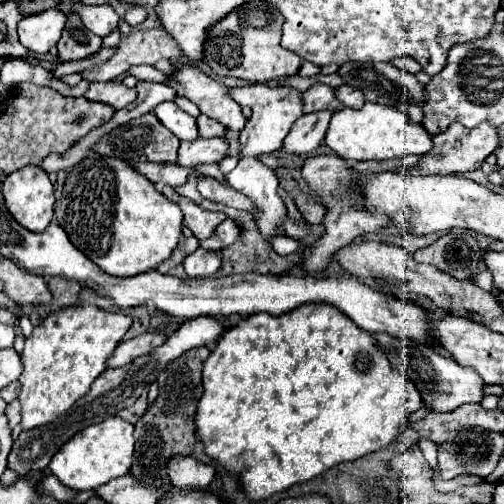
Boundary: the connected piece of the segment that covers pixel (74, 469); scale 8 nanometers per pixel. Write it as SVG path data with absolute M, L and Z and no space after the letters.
M119 416L105 418L93 424L81 434L75 434L61 450L51 458L49 472L59 478L59 482L73 490L91 490L107 484L113 478L125 476L133 464L133 426Z

